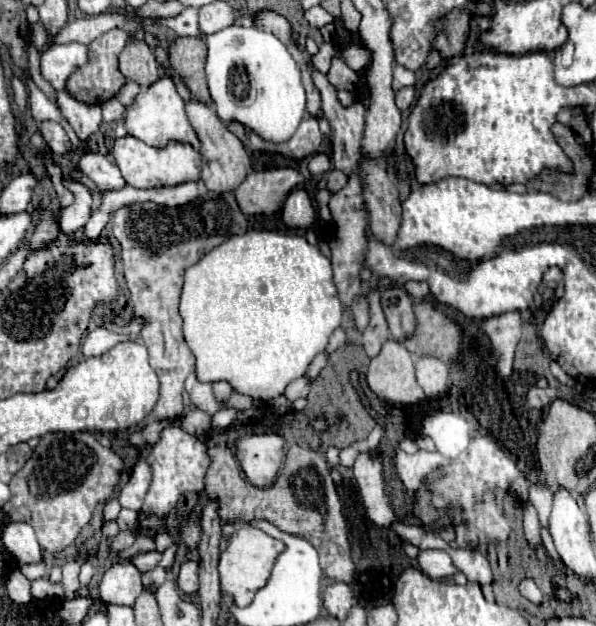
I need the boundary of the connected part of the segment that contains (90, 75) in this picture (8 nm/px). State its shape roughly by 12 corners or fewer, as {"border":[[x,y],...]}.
{"border":[[114,28],[90,44],[68,94],[102,104],[126,84],[118,54],[130,34]]}

